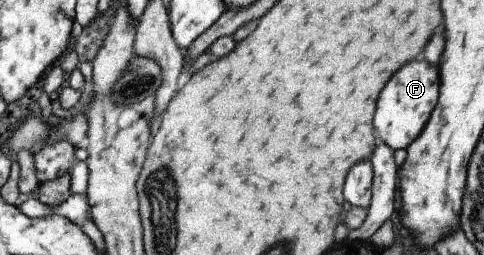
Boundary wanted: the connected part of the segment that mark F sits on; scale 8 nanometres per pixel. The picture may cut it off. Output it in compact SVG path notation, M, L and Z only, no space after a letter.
M415 58L415 62L405 62L399 70L395 70L393 78L387 80L375 104L373 126L381 142L393 151L407 148L421 134L435 108L437 98L437 68L429 66L421 58Z

